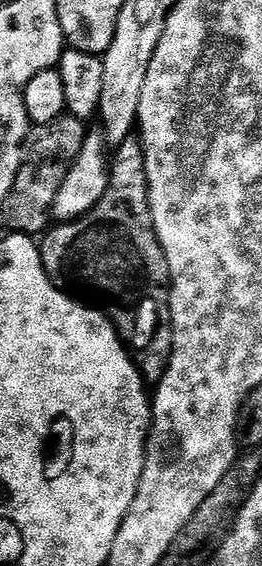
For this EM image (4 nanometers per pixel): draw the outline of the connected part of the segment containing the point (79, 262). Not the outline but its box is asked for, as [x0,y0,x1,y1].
[39,138,171,382]

